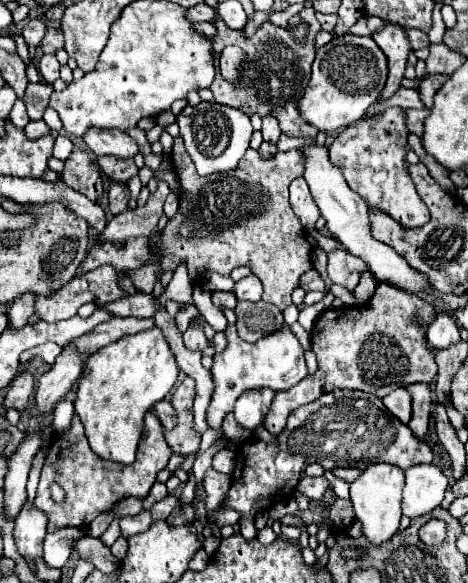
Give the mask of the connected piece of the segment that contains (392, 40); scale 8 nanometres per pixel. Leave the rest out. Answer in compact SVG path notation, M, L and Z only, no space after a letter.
M388 22L386 26L378 28L372 38L376 40L376 44L384 50L384 54L388 56L388 82L384 86L382 98L390 98L390 94L394 94L394 90L400 88L400 80L404 78L404 68L406 68L406 58L410 48L410 40L406 36L406 30L394 22Z

